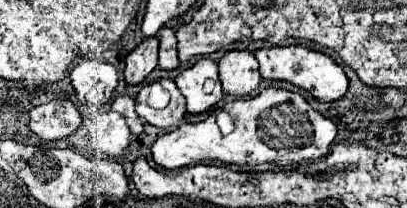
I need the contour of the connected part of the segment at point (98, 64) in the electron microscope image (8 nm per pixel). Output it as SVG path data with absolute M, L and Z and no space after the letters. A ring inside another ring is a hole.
M80 58L70 72L78 100L92 108L104 108L106 104L110 104L112 94L118 86L118 78L118 70L102 58ZM92 92L94 100L88 100Z

